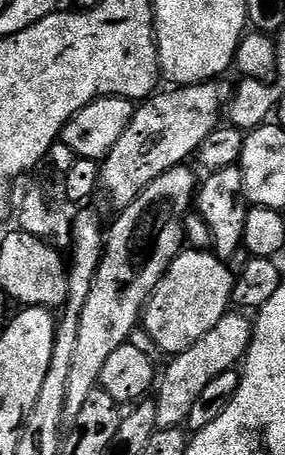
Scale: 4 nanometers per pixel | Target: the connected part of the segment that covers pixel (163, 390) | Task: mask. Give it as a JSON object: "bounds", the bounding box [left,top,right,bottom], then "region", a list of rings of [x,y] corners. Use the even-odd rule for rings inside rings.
{"bounds":[155,312,254,428],"region":[[[229,312],[222,316],[218,322],[206,334],[198,344],[194,344],[186,352],[175,355],[168,367],[163,367],[162,377],[158,382],[158,393],[155,395],[156,424],[160,428],[180,428],[184,421],[192,414],[192,409],[203,399],[206,388],[222,372],[235,370],[243,363],[248,346],[252,342],[252,331],[254,329],[253,319],[244,312]]]}

